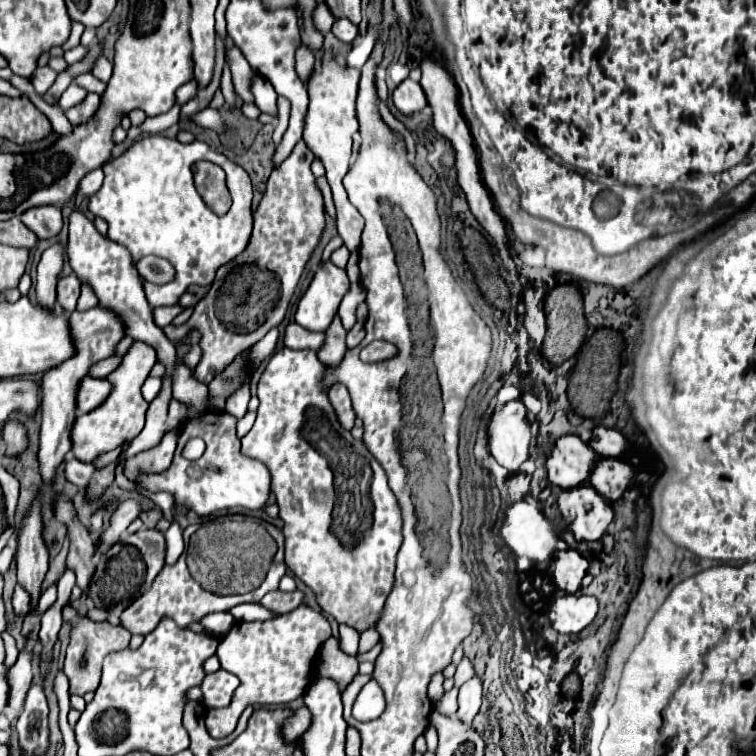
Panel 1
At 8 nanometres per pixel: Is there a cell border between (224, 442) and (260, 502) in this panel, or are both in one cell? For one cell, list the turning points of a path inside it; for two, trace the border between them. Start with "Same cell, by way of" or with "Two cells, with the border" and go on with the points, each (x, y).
Same cell, by way of (240, 474)

